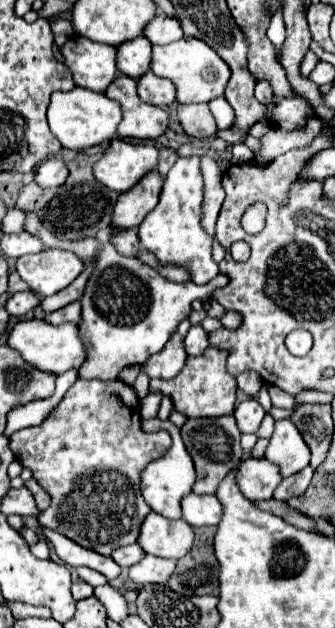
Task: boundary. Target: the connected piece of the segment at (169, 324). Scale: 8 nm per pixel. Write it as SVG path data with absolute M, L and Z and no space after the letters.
M27 216L25 230L37 236L45 248L61 248L73 252L83 264L95 262L95 272L91 272L85 292L79 300L81 322L79 338L85 346L85 362L79 368L79 378L117 378L119 370L131 364L145 364L153 354L157 354L169 336L177 330L179 322L191 314L193 300L205 300L215 288L229 284L229 276L217 275L211 284L197 286L195 282L177 284L159 276L153 268L143 264L139 258L121 256L111 242L101 242L97 238L85 240L59 240L49 230L43 228L37 216Z

